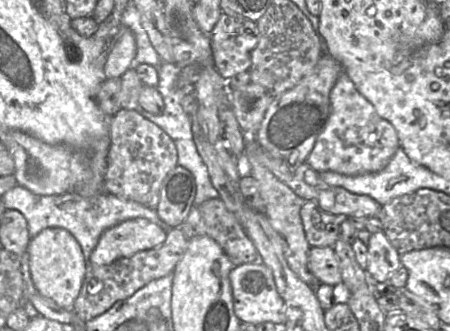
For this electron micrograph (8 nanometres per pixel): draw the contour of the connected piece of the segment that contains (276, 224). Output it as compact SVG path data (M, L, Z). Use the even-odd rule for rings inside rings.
M248 157L248 167L249 175L259 185L260 195L265 204L264 214L282 239L283 251L288 265L301 280L315 287L319 282L308 268L308 255L312 246L306 238L300 215L304 200L289 186L280 181L270 170L258 163L254 157Z

